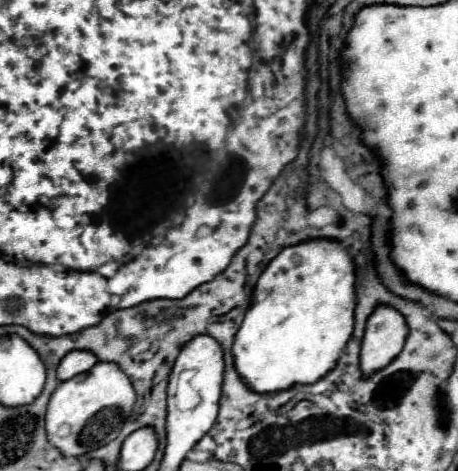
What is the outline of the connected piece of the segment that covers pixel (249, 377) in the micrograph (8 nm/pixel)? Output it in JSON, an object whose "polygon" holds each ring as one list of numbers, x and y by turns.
{"polygon":[[330,239,286,247,268,263,256,291,268,291,268,297,248,307,232,343,240,381,254,393,274,395,296,385,312,385,332,371,354,325,356,295,350,253]]}

